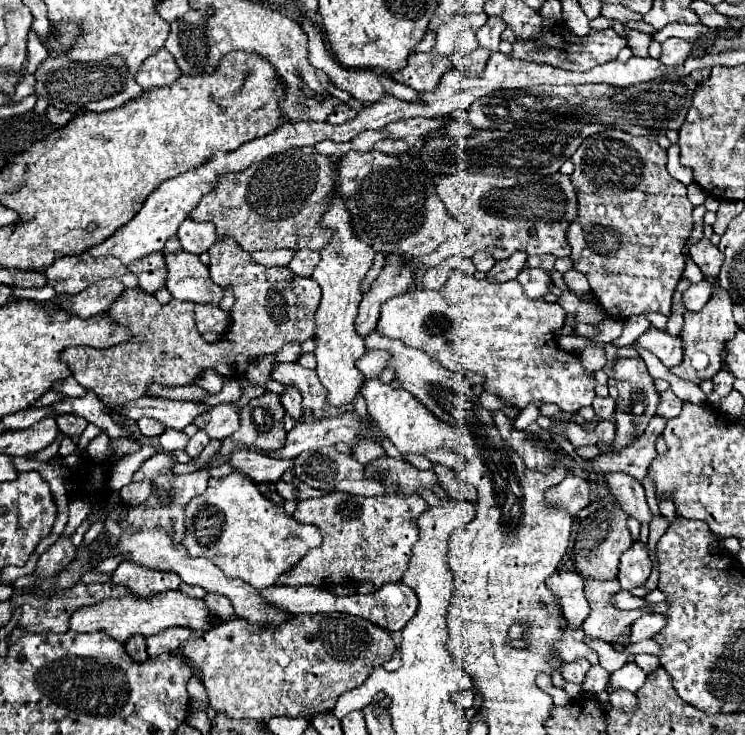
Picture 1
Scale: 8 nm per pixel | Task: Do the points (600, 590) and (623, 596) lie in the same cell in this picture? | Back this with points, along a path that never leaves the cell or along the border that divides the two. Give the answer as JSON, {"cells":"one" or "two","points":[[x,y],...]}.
{"cells":"two","points":[[621,589],[619,593],[616,593],[611,598],[611,604],[616,609],[634,610],[646,608],[650,605]]}

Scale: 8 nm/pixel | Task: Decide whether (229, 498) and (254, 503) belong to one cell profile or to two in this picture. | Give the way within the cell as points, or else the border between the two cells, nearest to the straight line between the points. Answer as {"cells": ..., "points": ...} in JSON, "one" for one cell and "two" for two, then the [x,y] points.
{"cells":"one","points":[[241,501]]}

